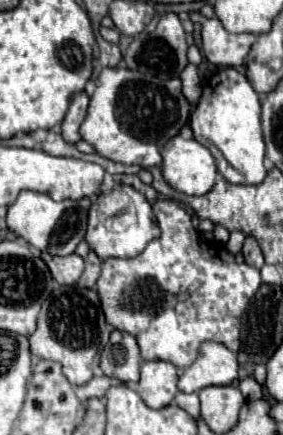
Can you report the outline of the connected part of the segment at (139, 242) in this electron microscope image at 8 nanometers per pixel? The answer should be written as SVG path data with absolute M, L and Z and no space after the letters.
M119 184L113 190L105 190L97 196L89 210L89 226L87 226L87 244L97 252L101 260L105 258L133 258L137 256L153 238L161 234L155 214L151 212L151 204L143 194L139 194L133 186Z

